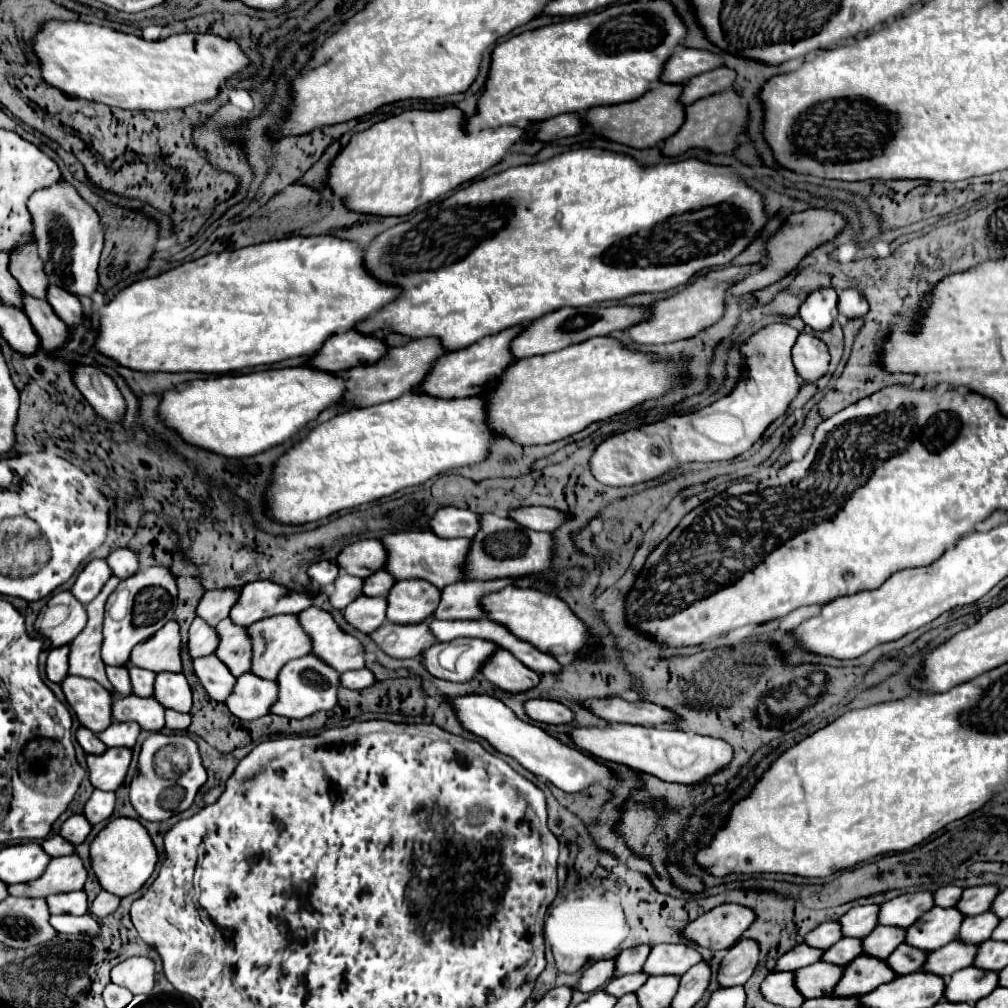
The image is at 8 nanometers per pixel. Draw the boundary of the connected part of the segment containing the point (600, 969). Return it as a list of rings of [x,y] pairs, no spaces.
[[[598,961],[596,965],[588,967],[582,973],[576,989],[582,993],[594,993],[602,989],[604,983],[608,983],[610,979],[612,979],[612,961]]]

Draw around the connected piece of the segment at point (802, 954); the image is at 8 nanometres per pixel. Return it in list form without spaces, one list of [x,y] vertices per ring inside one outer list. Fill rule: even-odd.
[[[800,943],[776,961],[774,971],[796,971],[796,969],[808,967],[808,965],[820,961],[820,955],[822,955],[822,949],[812,949],[804,943]]]

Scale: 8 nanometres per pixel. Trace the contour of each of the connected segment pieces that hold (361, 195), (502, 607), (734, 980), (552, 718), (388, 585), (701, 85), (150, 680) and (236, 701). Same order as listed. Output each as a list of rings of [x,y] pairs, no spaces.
[[[448,107],[442,111],[404,111],[398,117],[390,117],[372,125],[362,133],[354,133],[346,147],[330,161],[326,187],[342,199],[342,203],[354,211],[364,215],[406,215],[416,207],[430,203],[438,197],[448,195],[458,185],[478,177],[508,153],[508,149],[520,141],[520,127],[498,127],[480,133],[466,133],[462,127],[462,111],[456,107]]]
[[[508,585],[500,591],[484,595],[480,599],[480,605],[484,605],[486,619],[492,619],[492,621],[504,625],[512,635],[516,635],[518,639],[532,643],[536,649],[552,655],[560,665],[572,663],[574,655],[580,651],[584,639],[588,637],[584,623],[554,593],[542,593],[540,589],[532,589],[532,587]]]
[[[740,939],[734,947],[730,947],[724,959],[720,961],[720,969],[716,975],[720,987],[744,985],[754,973],[758,953],[760,953],[758,945],[752,939]]]
[[[532,699],[524,703],[524,713],[534,719],[534,721],[544,721],[544,723],[568,723],[572,719],[572,711],[556,701],[548,699]]]
[[[376,571],[372,573],[370,577],[364,579],[364,585],[362,585],[362,593],[368,595],[368,597],[386,597],[388,595],[388,589],[392,589],[394,585],[394,577],[386,571]]]
[[[718,67],[718,69],[712,69],[708,73],[696,75],[682,85],[680,103],[682,105],[692,105],[698,99],[704,99],[704,97],[710,97],[714,93],[726,91],[726,89],[732,87],[734,79],[736,79],[736,73],[732,69],[726,69],[726,67]]]
[[[130,665],[128,673],[130,673],[130,681],[132,681],[132,693],[136,697],[152,697],[156,675],[148,673],[148,669],[136,669],[134,665]]]
[[[244,673],[228,695],[226,705],[234,717],[252,721],[268,713],[272,701],[276,701],[276,693],[276,681],[264,681],[254,673]]]

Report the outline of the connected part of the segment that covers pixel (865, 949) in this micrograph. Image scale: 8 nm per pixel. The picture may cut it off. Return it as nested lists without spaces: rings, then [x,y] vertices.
[[[876,927],[868,937],[862,939],[862,955],[886,959],[900,943],[904,943],[904,929],[892,927]]]

